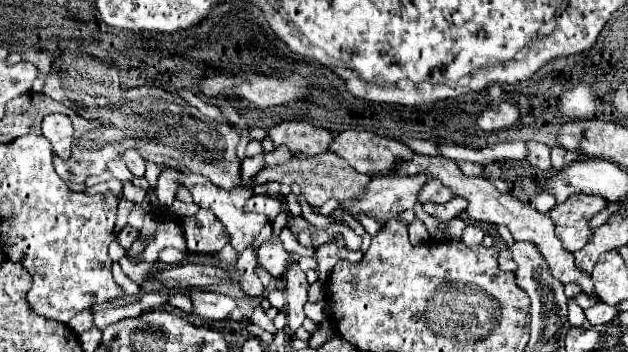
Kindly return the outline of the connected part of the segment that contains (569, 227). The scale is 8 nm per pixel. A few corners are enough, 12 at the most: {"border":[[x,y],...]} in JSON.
{"border":[[576,194],[550,210],[566,250],[580,250],[592,234],[588,220],[604,198]]}

